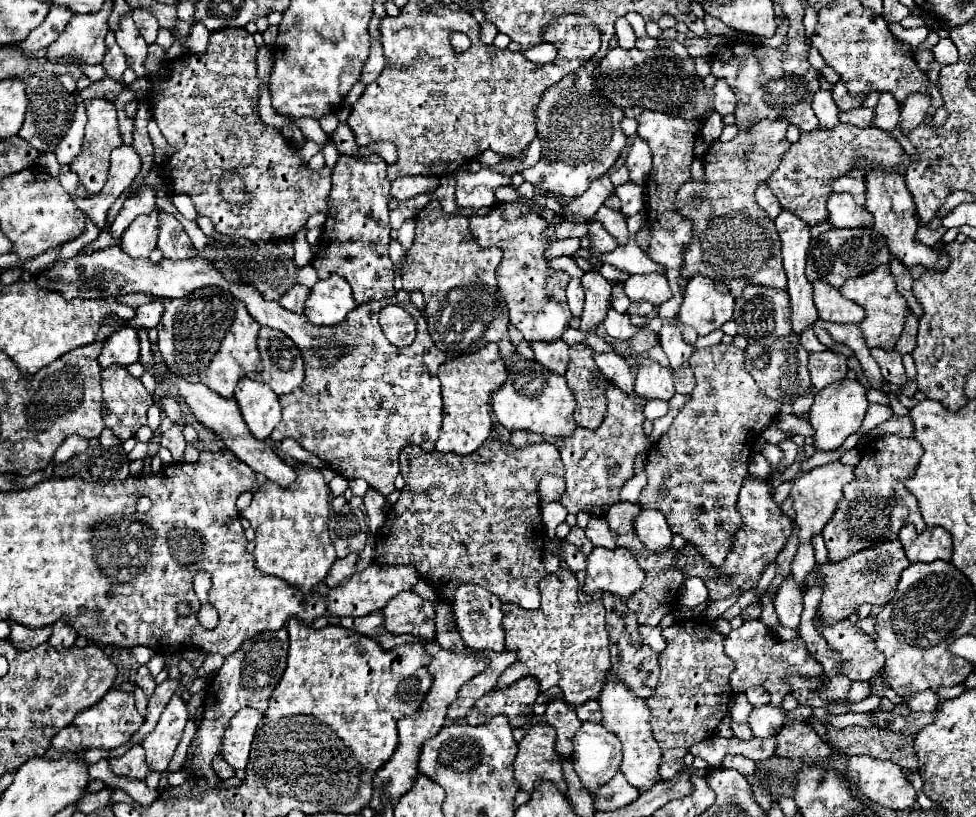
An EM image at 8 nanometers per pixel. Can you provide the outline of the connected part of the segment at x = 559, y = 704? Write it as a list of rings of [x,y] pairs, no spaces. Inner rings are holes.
[[[554,699],[546,709],[546,721],[552,725],[558,733],[556,739],[556,751],[560,755],[568,755],[572,751],[572,739],[574,733],[580,729],[580,721],[576,717],[576,711],[572,705],[568,705],[564,699]]]

